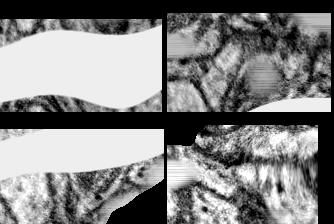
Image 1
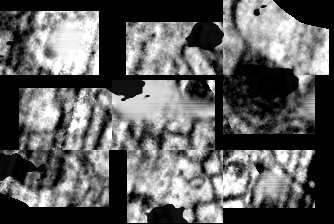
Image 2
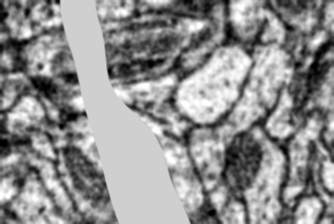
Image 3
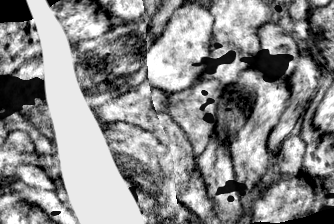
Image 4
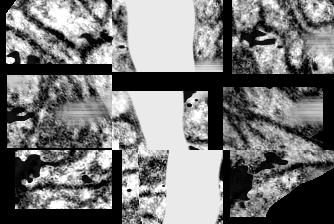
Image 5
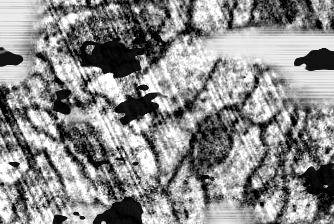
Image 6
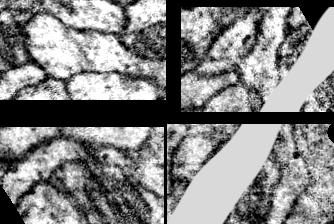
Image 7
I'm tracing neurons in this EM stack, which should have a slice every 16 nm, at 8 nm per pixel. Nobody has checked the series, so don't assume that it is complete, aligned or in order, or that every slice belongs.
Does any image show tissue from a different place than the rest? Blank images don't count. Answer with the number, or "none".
2

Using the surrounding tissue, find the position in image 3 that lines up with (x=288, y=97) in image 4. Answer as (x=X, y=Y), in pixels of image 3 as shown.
(x=287, y=159)

